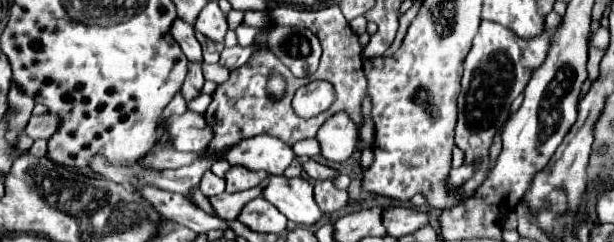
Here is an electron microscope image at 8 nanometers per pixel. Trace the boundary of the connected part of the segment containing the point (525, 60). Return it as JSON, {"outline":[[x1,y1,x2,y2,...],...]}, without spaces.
{"outline":[[482,20,480,30,474,38,472,50,468,52,464,62,462,90,458,96,458,124,456,124,456,146,464,152,466,156,464,162,474,164,476,160,480,160,480,168,474,172,470,180,466,180,460,188,456,188,460,198,470,198,478,190,478,186,486,180,488,166,490,166,488,152,490,152,492,140,498,128,506,122,512,102,524,92,534,70,544,64,552,44,552,34,558,28,560,26,552,30,544,30,536,38,522,40,508,28]]}

